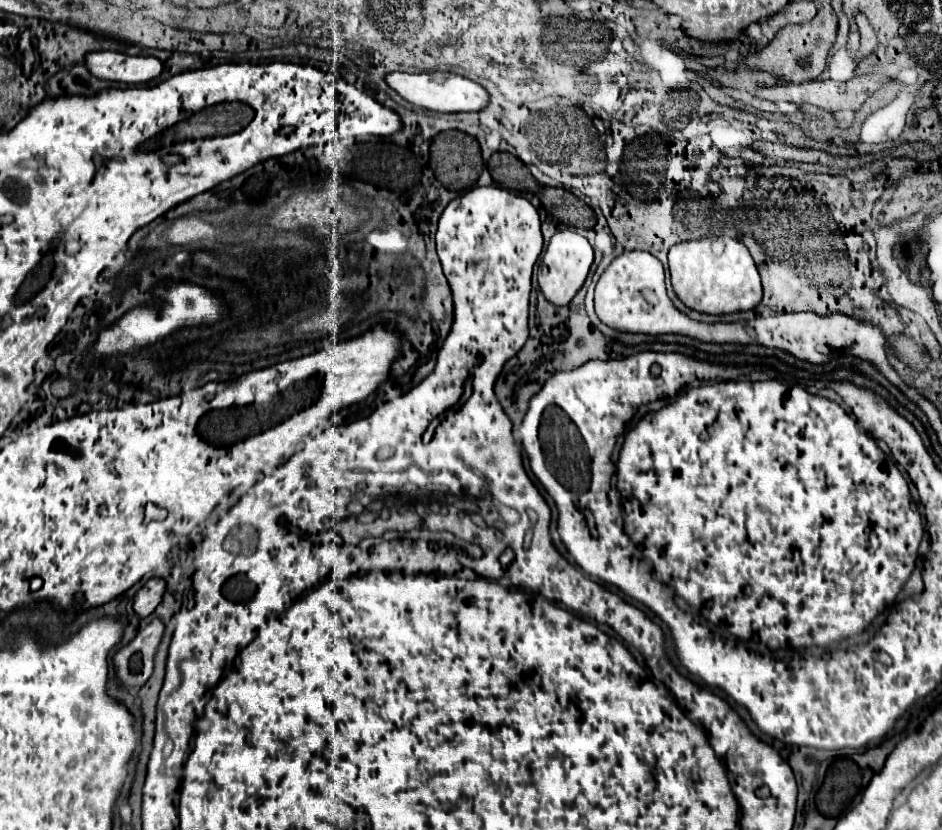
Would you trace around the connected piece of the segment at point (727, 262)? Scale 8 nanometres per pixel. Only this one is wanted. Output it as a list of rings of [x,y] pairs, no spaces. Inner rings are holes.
[[[706,236],[698,240],[686,240],[670,248],[668,252],[670,280],[678,298],[698,312],[706,314],[730,314],[740,310],[752,310],[762,298],[760,276],[748,248],[730,236]]]

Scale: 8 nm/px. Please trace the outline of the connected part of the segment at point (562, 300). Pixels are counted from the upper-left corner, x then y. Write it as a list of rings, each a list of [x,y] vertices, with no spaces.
[[[570,228],[566,230],[566,236],[564,236],[564,230],[558,230],[550,238],[548,248],[546,248],[540,268],[538,268],[538,284],[540,284],[540,290],[546,296],[546,300],[550,300],[556,306],[568,304],[574,298],[574,294],[582,288],[592,262],[594,262],[594,250],[592,250],[588,238],[584,238],[582,234],[578,234]]]

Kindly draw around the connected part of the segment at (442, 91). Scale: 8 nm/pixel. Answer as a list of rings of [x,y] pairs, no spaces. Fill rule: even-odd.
[[[392,72],[386,76],[386,82],[404,100],[434,112],[480,112],[490,104],[490,94],[484,86],[454,72],[422,72],[422,74]]]

